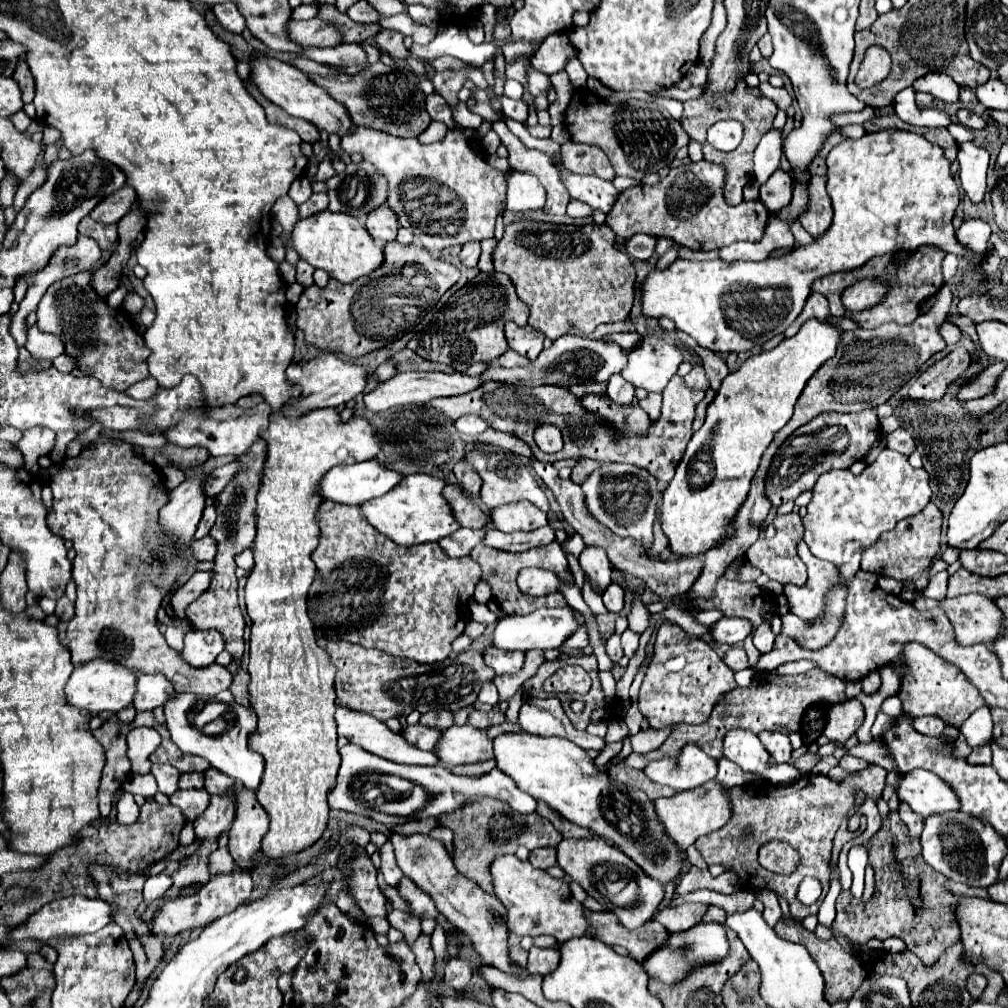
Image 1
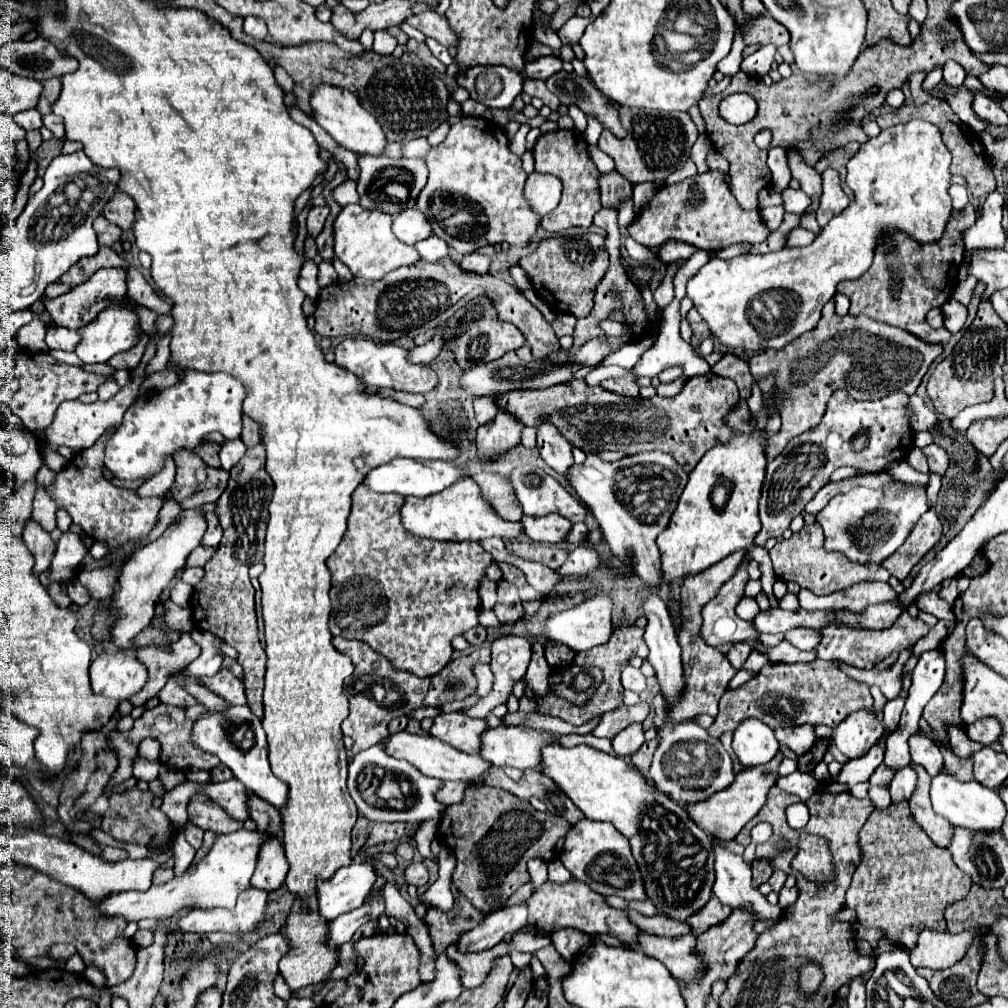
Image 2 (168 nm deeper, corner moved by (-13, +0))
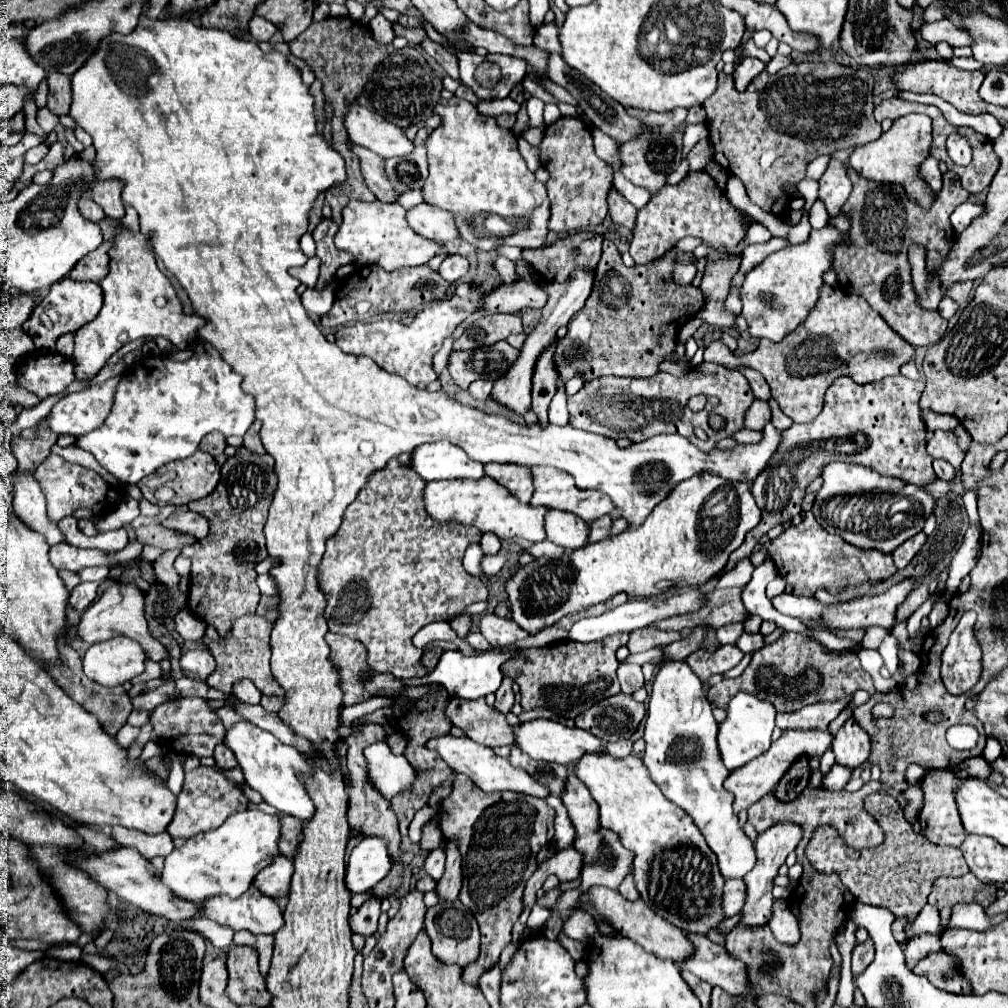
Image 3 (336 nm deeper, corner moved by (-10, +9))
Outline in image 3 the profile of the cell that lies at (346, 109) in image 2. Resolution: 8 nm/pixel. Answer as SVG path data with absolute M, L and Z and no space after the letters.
M358 104L346 114L346 130L354 144L368 148L382 158L406 156L414 150L414 144L406 138L400 126L394 126L380 114Z

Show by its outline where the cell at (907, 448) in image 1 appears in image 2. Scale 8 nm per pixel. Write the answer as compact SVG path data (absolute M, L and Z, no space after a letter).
M931 443L931 445L923 447L923 455L927 457L927 463L929 463L931 471L935 471L935 473L939 473L939 475L943 475L943 473L945 473L945 469L949 467L947 453L945 453L941 447L937 447L935 443Z

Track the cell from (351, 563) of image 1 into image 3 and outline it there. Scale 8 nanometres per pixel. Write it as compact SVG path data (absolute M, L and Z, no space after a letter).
M396 458L390 460L386 464L384 470L372 474L368 486L358 494L358 498L346 508L344 512L344 518L342 518L342 526L338 528L338 532L328 538L326 542L326 552L324 552L324 558L318 566L318 584L326 596L326 608L324 608L324 618L328 622L328 628L330 632L336 632L336 634L342 634L342 636L348 636L352 640L358 640L366 646L366 662L370 666L370 670L374 672L390 672L394 674L396 678L422 678L426 676L426 668L420 664L420 658L422 658L422 650L416 648L412 644L412 636L424 628L426 624L434 622L434 620L452 620L454 616L462 614L462 610L468 606L468 604L474 604L474 602L482 602L488 598L488 588L486 584L478 578L478 576L472 576L464 570L462 566L462 558L464 558L464 552L468 548L468 544L472 540L480 540L482 532L480 530L474 530L474 526L458 526L458 522L446 522L446 526L442 526L440 522L434 522L434 518L430 518L430 514L426 514L426 508L424 508L424 502L422 502L422 490L424 490L426 482L422 478L418 478L418 474L414 474L414 470L406 470L406 466L402 466Z

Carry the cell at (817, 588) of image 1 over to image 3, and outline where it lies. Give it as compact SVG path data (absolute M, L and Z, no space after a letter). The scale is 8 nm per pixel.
M965 612L942 652L942 682L954 696L974 688L982 674L982 648L974 636L976 613Z

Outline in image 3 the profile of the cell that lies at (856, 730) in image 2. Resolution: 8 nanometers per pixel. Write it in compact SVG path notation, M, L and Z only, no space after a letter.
M850 718L834 736L832 752L836 762L846 768L862 766L870 756L870 738L864 728L858 726L854 718Z

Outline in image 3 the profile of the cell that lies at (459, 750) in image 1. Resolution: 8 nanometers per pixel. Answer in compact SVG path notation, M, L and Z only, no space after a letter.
M554 720L524 722L514 728L514 734L516 734L516 746L524 750L530 758L544 760L544 762L556 762L564 766L572 766L574 762L578 762L578 758L582 758L582 754L594 754L594 752L604 750L602 742L594 734L580 730L580 728L568 728Z

